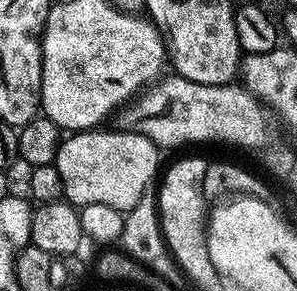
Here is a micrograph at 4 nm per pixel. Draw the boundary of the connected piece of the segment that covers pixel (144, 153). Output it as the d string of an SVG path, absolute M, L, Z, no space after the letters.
M75 131L64 136L53 164L61 175L63 197L76 207L105 203L124 211L137 207L149 177L160 172L161 149L146 133Z

